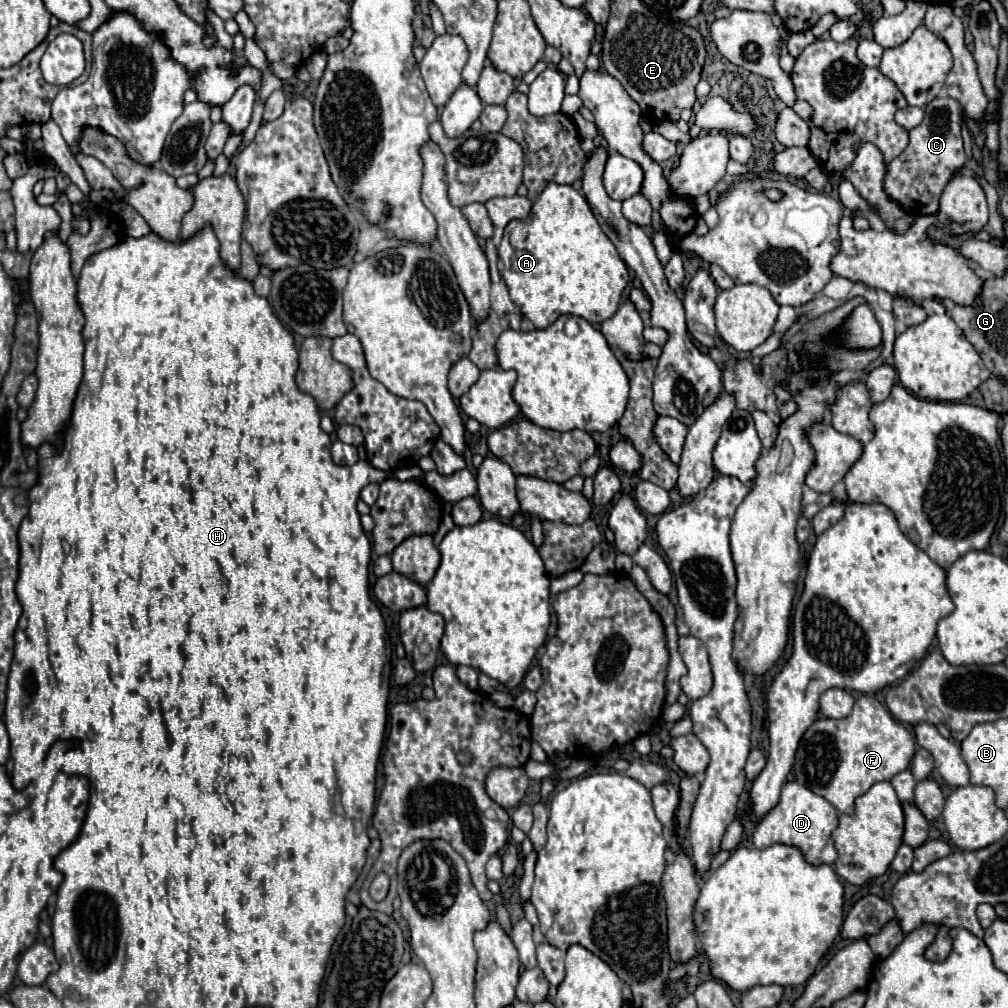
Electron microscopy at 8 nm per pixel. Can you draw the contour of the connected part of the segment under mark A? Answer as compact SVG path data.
M548 183L542 195L534 201L530 215L506 225L498 255L504 263L502 279L510 291L512 303L528 321L534 323L536 329L546 329L560 315L578 315L590 323L602 323L618 311L628 285L628 269L624 261L600 229L584 195L580 195L572 185Z

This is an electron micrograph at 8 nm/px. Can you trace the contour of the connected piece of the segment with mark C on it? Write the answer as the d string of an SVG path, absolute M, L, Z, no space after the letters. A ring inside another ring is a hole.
M936 97L926 105L924 121L910 129L908 147L888 163L888 173L884 181L886 193L902 205L904 211L918 215L938 213L938 197L944 185L958 173L958 169L966 163L962 137L960 137L960 123L964 111L952 97Z

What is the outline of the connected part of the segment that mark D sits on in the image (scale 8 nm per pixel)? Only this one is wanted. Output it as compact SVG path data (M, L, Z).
M796 781L782 787L780 803L754 827L754 845L758 849L770 845L792 845L798 847L810 865L832 865L836 861L836 849L832 841L832 831L838 823L838 811L820 795L798 785Z

